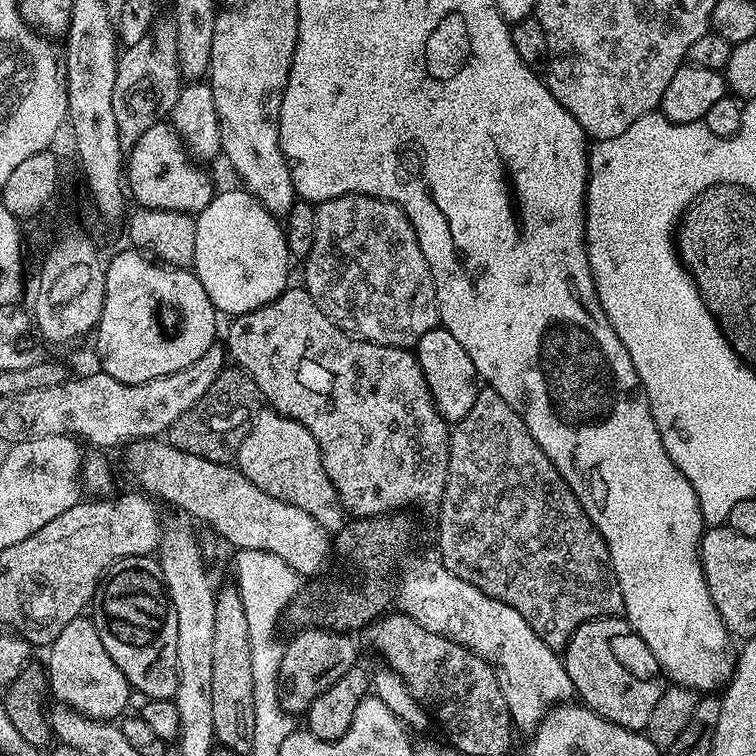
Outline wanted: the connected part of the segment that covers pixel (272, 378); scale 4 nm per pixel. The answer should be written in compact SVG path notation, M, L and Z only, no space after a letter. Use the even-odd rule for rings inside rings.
M303 286L285 288L281 296L274 298L274 302L270 302L258 310L250 310L246 314L237 316L229 324L232 325L228 328L227 355L231 359L233 356L237 360L233 361L248 373L248 377L258 386L261 397L267 403L269 400L272 403L269 405L275 411L282 413L283 416L292 416L298 422L302 422L302 426L306 426L306 430L310 430L310 434L314 434L314 442L318 442L318 450L322 456L322 466L338 494L345 513L359 518L361 516L396 514L401 510L408 510L404 508L414 507L415 504L420 508L432 509L439 505L446 486L446 474L448 473L450 424L449 421L442 418L442 414L436 409L436 404L426 386L426 378L422 374L422 366L418 362L415 351L386 346L385 344L366 344L363 340L357 340L349 336L341 328L337 328L336 325L329 322L326 314L322 314L322 310L318 310L314 298L310 298L310 294Z

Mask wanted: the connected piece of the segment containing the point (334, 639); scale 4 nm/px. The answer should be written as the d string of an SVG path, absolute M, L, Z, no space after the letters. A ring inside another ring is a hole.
M302 628L297 636L285 643L282 666L278 666L278 694L282 706L293 714L307 713L309 706L325 692L346 670L357 667L356 644L347 632L332 632L328 628Z

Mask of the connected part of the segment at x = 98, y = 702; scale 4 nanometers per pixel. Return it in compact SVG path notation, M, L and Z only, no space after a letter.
M82 614L74 618L74 622L69 622L62 634L47 645L46 652L48 687L63 707L73 708L78 714L95 720L109 722L115 721L125 711L123 708L128 704L128 695L133 695L134 689L126 674L114 666L114 658L106 654L106 646L102 646L102 638L98 638L98 630L87 615Z

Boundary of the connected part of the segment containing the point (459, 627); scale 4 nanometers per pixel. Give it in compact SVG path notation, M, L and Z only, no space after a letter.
M439 559L416 560L409 568L402 569L396 580L396 596L400 599L399 611L411 616L418 626L469 648L493 668L513 725L519 731L521 728L525 734L535 732L553 706L576 696L576 688L570 682L570 674L566 674L561 653L546 646L514 606L506 606L506 602L482 594L478 586L462 582L462 578L450 574Z

